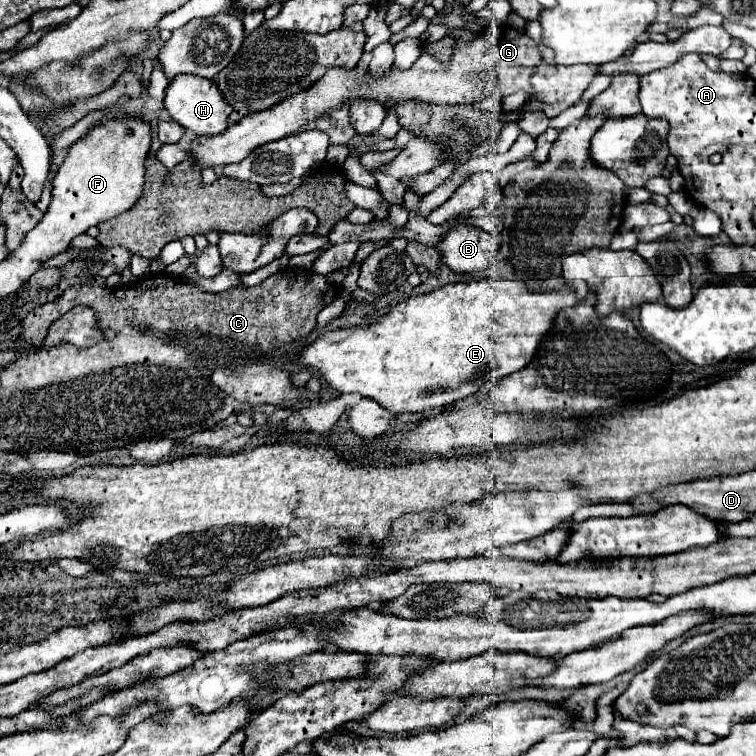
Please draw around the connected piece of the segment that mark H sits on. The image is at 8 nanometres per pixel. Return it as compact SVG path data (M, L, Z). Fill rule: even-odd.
M177 75L167 87L165 109L179 125L197 135L217 135L219 131L225 131L229 127L227 119L231 109L229 103L221 97L221 91L217 89L213 79L203 79L197 75Z

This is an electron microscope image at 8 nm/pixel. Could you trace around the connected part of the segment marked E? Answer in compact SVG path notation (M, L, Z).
M479 279L443 285L431 293L409 297L391 307L377 323L369 327L335 329L321 335L297 355L297 365L317 371L335 393L359 393L377 401L391 413L425 411L431 407L451 405L479 391L489 379L503 379L523 369L535 355L539 341L553 327L553 317L563 307L577 303L569 287L551 293L537 293L525 281Z

